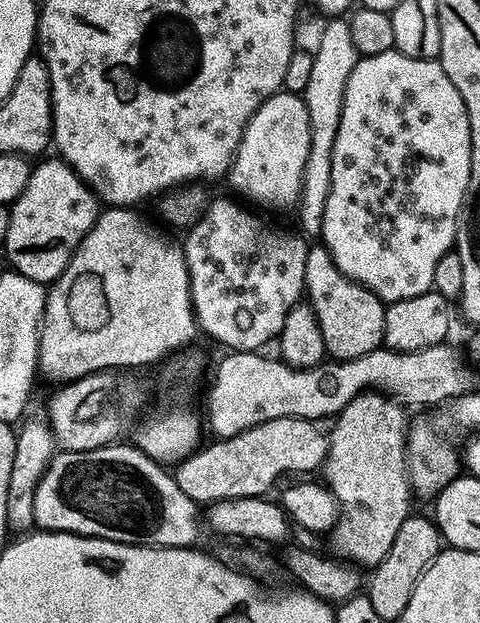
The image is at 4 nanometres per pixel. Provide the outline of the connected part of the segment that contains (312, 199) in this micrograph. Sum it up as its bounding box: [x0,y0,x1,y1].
[298,18,358,238]

